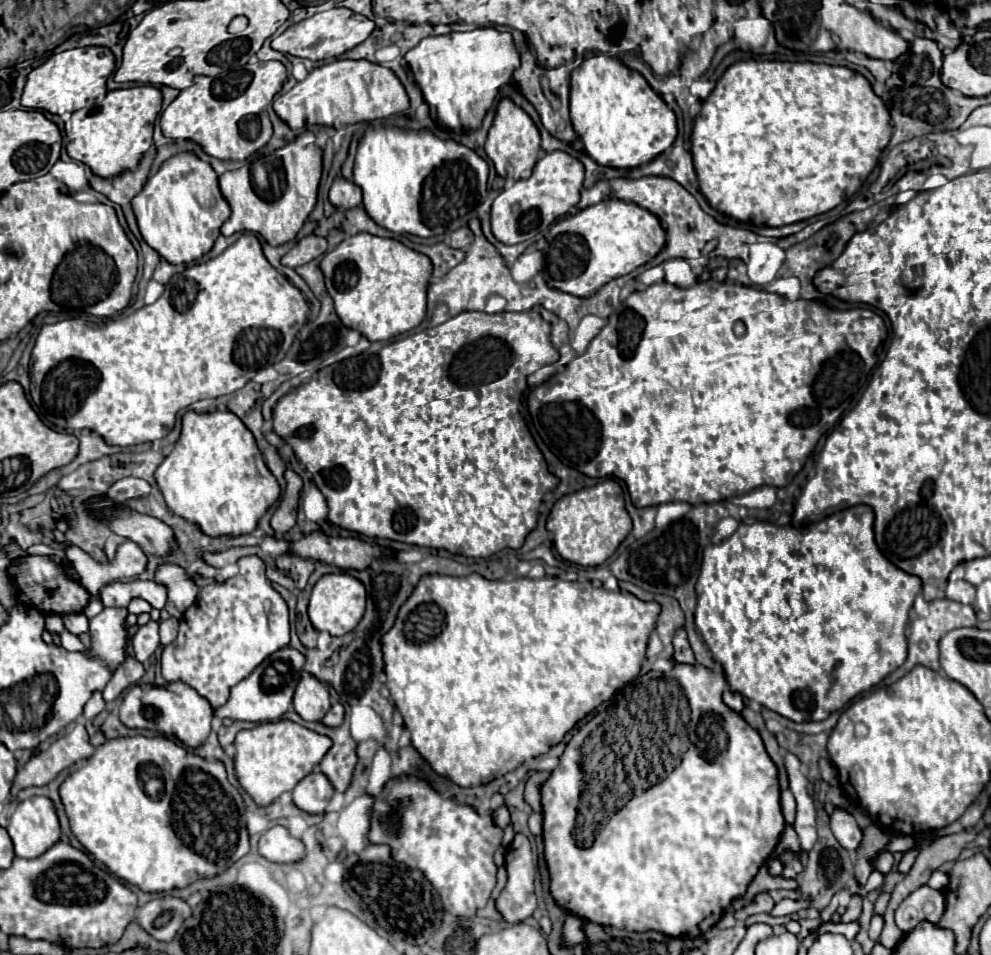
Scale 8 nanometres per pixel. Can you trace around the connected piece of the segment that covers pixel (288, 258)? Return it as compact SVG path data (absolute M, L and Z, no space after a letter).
M308 235L304 239L300 239L284 257L282 257L282 265L286 267L298 267L304 263L310 263L316 257L322 257L326 253L326 239L318 237L318 235Z

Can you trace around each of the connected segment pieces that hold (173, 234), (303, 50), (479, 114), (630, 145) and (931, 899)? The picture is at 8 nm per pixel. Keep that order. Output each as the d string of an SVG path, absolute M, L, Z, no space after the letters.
M190 151L164 161L160 171L132 199L132 207L144 241L170 263L200 261L212 249L222 223L230 217L230 205L220 193L216 171Z
M336 7L324 13L316 13L300 23L290 25L282 35L272 39L272 49L294 55L294 57L306 57L312 61L322 61L322 59L332 59L342 55L344 51L356 47L362 43L370 33L374 31L374 21L366 19L360 13L354 13L346 7Z
M494 27L426 37L410 49L404 59L412 69L424 101L434 109L436 117L454 131L478 129L486 111L492 107L498 89L512 79L512 73L520 65L512 35Z
M594 55L586 59L580 67L572 71L570 83L570 117L574 131L580 135L586 153L604 167L618 167L618 169L634 169L640 167L660 153L668 149L676 139L676 115L664 103L664 99L646 83L646 79L628 69L620 59L610 55Z
M928 885L918 887L912 891L896 909L896 925L900 929L912 929L922 919L928 919L932 923L940 921L946 909L944 893L938 889L930 889Z

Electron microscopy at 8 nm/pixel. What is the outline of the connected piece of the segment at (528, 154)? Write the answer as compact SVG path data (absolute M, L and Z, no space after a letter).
M504 97L504 99L500 99L500 103L496 107L496 115L494 115L492 127L488 131L484 149L486 149L488 159L494 163L498 175L502 175L502 177L510 175L514 179L528 179L532 175L532 169L540 155L540 131L534 125L534 121L528 117L526 111L522 111L518 105L514 105L512 99Z

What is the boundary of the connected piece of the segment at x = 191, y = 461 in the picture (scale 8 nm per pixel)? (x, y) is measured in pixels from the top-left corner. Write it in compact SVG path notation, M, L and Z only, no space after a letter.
M186 411L182 417L182 433L172 453L158 465L154 479L166 499L166 505L182 519L196 523L208 535L246 535L258 525L258 519L280 497L280 485L264 463L250 429L232 411L194 413Z

